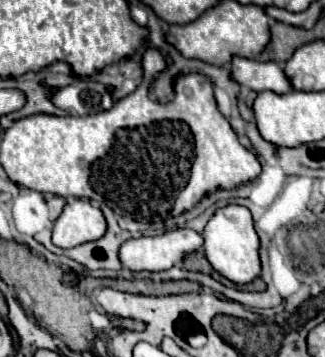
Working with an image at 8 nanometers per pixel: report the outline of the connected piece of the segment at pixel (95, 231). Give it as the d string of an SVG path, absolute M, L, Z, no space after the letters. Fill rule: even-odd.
M67 199L61 217L53 225L53 243L57 247L77 247L105 235L107 223L99 209L89 201Z

